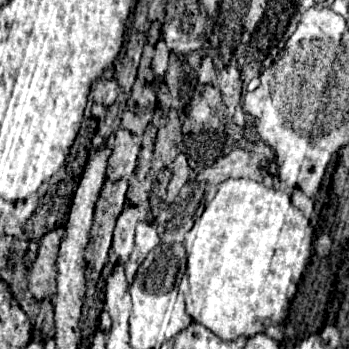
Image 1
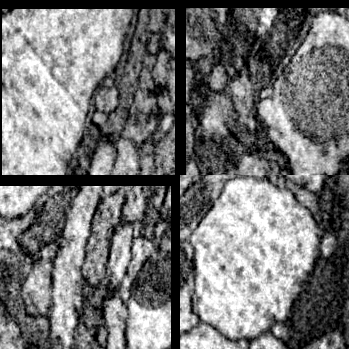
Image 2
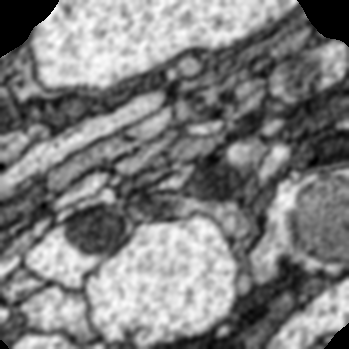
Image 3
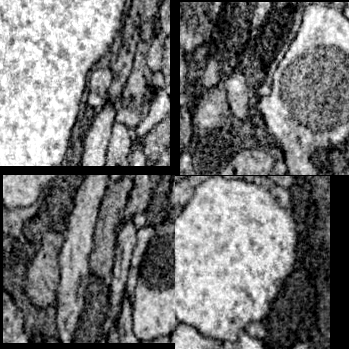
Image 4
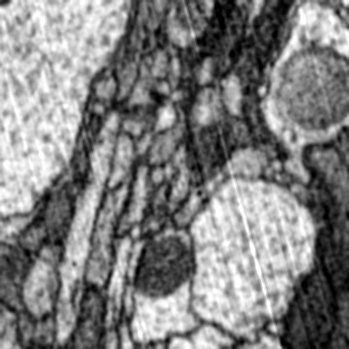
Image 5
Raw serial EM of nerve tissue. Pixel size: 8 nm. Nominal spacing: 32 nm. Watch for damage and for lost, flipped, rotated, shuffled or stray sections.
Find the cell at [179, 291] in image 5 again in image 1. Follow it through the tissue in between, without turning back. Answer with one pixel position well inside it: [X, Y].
[158, 313]

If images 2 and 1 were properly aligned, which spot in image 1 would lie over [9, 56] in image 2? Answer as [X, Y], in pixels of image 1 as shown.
[8, 48]

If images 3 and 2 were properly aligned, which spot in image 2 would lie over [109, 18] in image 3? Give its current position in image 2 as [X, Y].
[16, 124]

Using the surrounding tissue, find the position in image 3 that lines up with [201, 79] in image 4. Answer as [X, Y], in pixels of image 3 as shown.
[261, 124]

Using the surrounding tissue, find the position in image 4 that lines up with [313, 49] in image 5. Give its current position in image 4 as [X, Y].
[318, 51]

